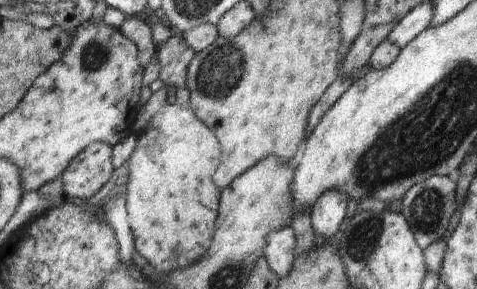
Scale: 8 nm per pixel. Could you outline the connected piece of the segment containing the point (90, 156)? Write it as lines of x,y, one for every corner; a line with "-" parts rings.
96,142
86,146
62,172
62,189
65,198
88,200
110,179
113,146

